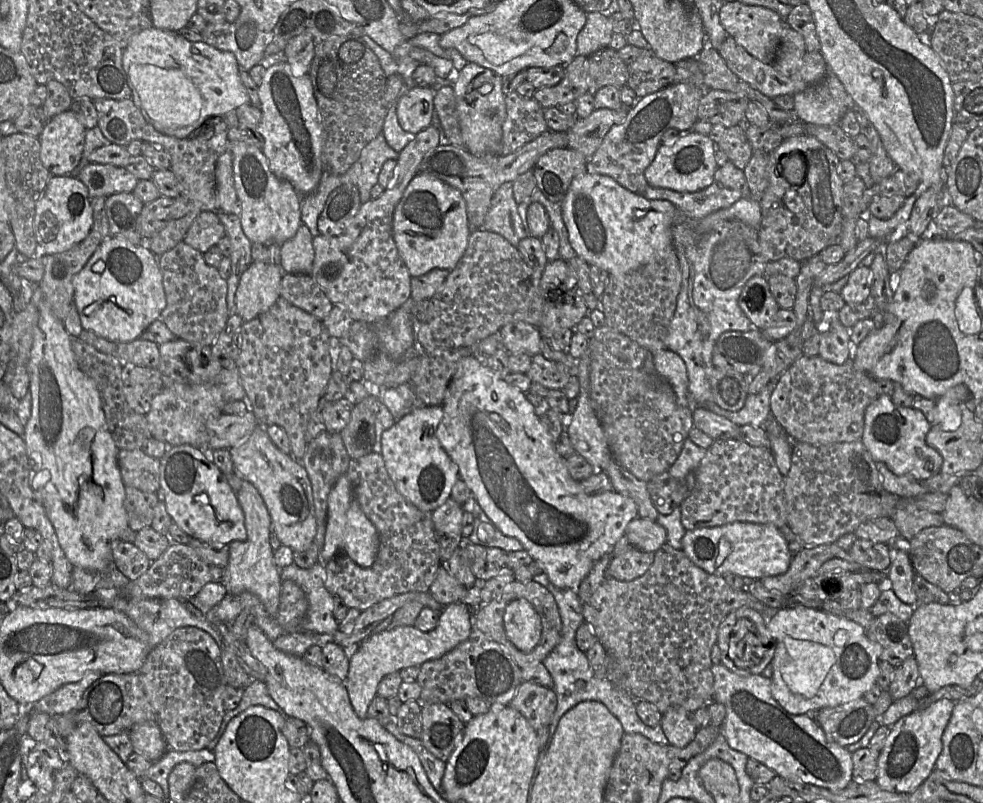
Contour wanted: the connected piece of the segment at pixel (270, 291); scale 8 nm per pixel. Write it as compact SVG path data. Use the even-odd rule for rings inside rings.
M253 262L239 282L236 314L247 322L266 312L281 297L282 278L273 264Z

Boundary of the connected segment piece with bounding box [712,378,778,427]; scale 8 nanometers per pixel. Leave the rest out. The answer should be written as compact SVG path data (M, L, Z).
M778 378L772 379L760 392L748 394L744 406L738 411L724 410L715 403L714 408L716 411L712 412L727 418L738 426L763 427L771 414L770 396L775 389L777 381Z

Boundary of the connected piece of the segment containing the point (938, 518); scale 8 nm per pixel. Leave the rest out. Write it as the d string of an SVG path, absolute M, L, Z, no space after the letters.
M897 509L891 519L897 527L901 539L906 541L911 540L925 528L944 525L941 513L927 510L906 511Z

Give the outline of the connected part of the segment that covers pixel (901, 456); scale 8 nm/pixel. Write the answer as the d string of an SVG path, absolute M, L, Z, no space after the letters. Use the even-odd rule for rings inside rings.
M879 395L865 411L864 432L861 438L875 462L883 462L895 475L911 475L927 480L940 473L943 458L926 443L930 423L923 413L912 407L895 405L891 397Z

